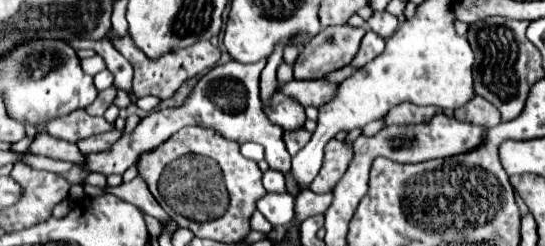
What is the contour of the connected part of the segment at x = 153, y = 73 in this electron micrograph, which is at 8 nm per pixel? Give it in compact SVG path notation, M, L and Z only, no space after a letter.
M109 29L107 33L107 39L111 41L111 45L133 65L135 69L135 77L133 77L133 93L137 97L145 97L145 95L155 95L155 97L161 97L161 99L167 99L167 97L173 97L175 91L191 77L203 73L205 69L211 69L217 65L219 57L221 57L221 51L211 45L209 41L197 41L195 45L191 47L185 47L185 49L175 49L171 53L165 53L161 55L159 59L149 59L145 53L141 53L141 49L137 49L137 45L133 43L133 39L129 35L125 37L117 37L113 29Z

